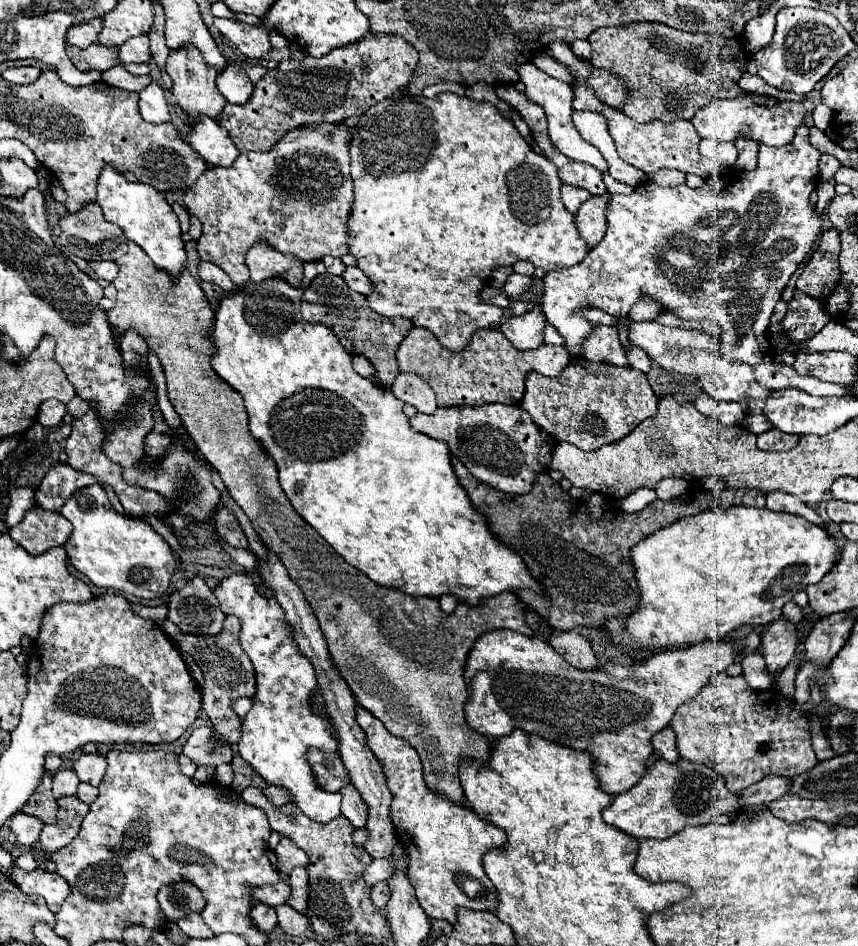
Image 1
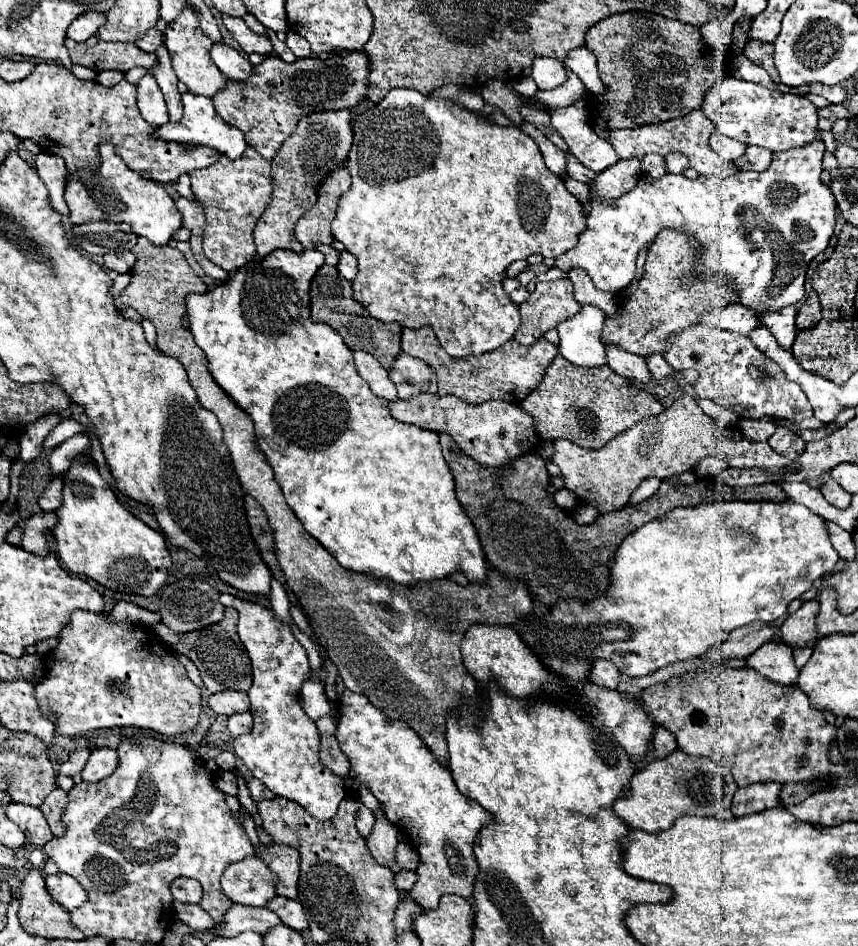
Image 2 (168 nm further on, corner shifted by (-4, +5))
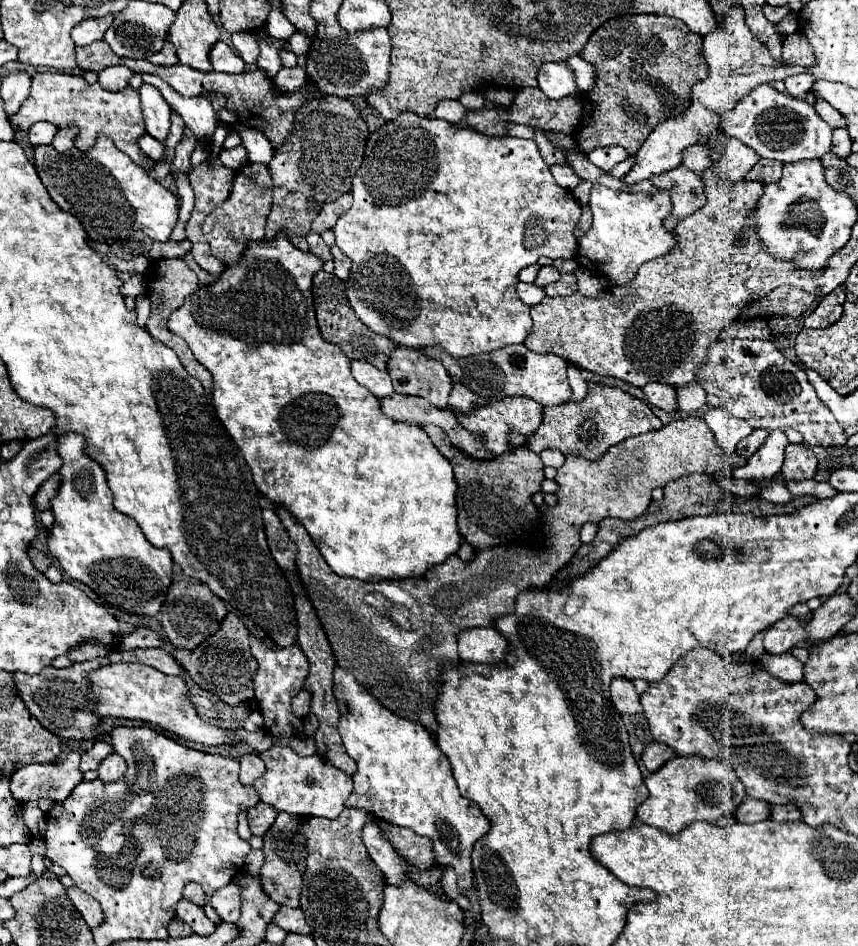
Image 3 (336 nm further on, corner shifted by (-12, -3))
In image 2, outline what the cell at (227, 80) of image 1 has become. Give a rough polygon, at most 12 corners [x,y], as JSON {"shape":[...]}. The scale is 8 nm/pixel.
{"shape":[[215,44],[211,58],[227,80],[245,82],[253,72],[235,48]]}

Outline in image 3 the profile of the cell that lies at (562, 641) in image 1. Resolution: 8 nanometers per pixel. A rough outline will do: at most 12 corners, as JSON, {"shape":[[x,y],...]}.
{"shape":[[613,678],[611,700],[619,714],[643,714],[627,678]]}

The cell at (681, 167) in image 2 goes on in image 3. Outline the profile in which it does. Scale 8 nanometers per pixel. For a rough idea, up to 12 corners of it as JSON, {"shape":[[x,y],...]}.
{"shape":[[695,144],[683,152],[683,164],[701,174],[711,166],[711,150]]}

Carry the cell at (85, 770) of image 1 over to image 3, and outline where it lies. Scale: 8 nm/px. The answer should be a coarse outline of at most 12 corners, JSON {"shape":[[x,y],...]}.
{"shape":[[113,752],[99,766],[103,782],[115,782],[127,770],[125,760]]}

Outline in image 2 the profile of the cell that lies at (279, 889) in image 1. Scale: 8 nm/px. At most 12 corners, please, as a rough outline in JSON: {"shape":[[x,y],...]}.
{"shape":[[257,856],[233,862],[223,892],[237,904],[267,906],[277,876]]}

